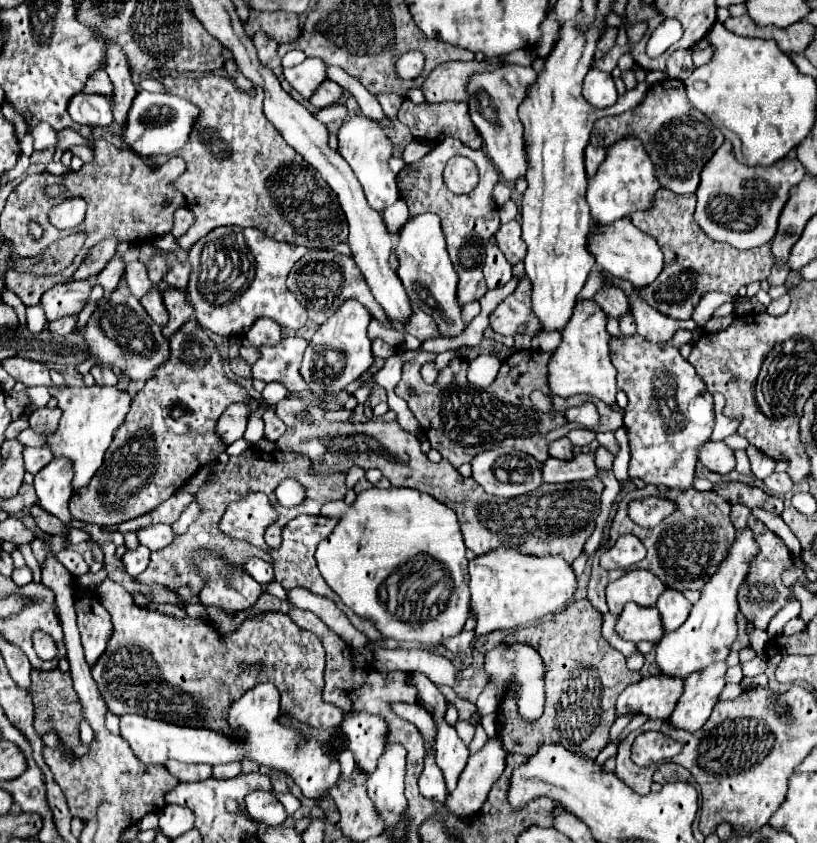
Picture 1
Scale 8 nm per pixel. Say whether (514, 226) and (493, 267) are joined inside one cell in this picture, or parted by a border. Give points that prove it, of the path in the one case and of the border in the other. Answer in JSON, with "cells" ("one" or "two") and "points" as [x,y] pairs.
{"cells":"two","points":[[495,236],[500,251],[502,251],[504,257],[506,257],[506,261],[513,266]]}

